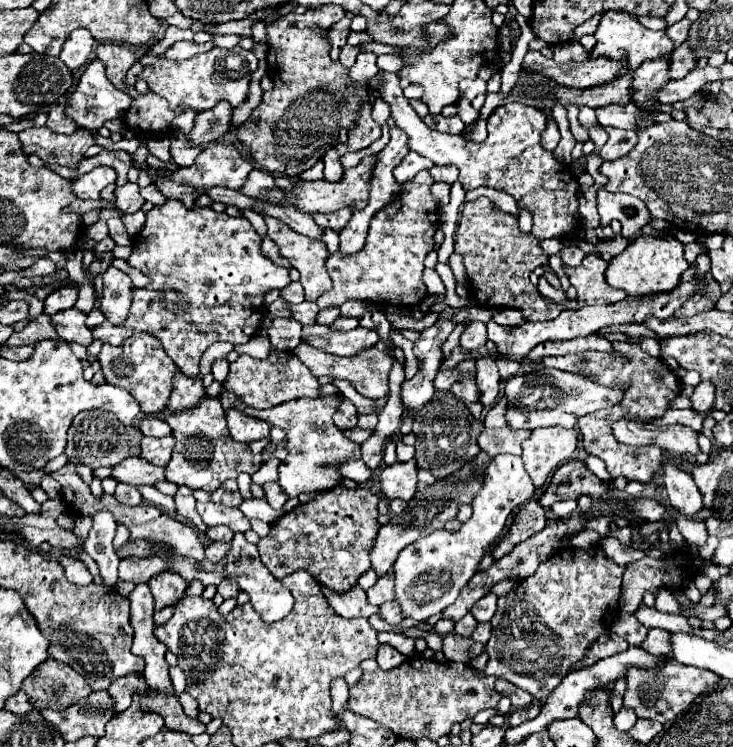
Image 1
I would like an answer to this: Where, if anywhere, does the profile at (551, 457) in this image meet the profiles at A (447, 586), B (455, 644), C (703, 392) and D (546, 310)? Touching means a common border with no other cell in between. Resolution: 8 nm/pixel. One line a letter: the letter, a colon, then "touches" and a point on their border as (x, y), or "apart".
A: touches (527, 472)
B: apart
C: apart
D: apart

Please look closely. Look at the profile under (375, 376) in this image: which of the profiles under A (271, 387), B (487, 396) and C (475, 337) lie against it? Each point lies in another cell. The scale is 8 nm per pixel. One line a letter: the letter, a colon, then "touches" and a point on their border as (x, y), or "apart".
A: touches (304, 363)
B: apart
C: apart

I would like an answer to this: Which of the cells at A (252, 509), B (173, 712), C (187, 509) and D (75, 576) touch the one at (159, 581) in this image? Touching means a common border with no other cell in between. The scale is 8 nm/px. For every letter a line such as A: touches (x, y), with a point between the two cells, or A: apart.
A: apart
B: apart
C: apart
D: apart

